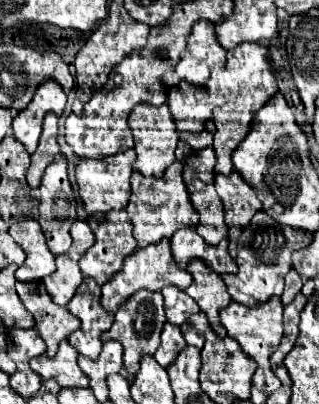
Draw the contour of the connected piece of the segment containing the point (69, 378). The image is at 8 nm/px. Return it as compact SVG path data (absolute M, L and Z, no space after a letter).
M68 340L60 342L58 354L54 358L48 356L38 356L30 362L32 372L42 376L42 380L58 380L60 386L68 388L78 388L78 386L88 386L88 376L78 368L76 364L78 352L68 344Z

